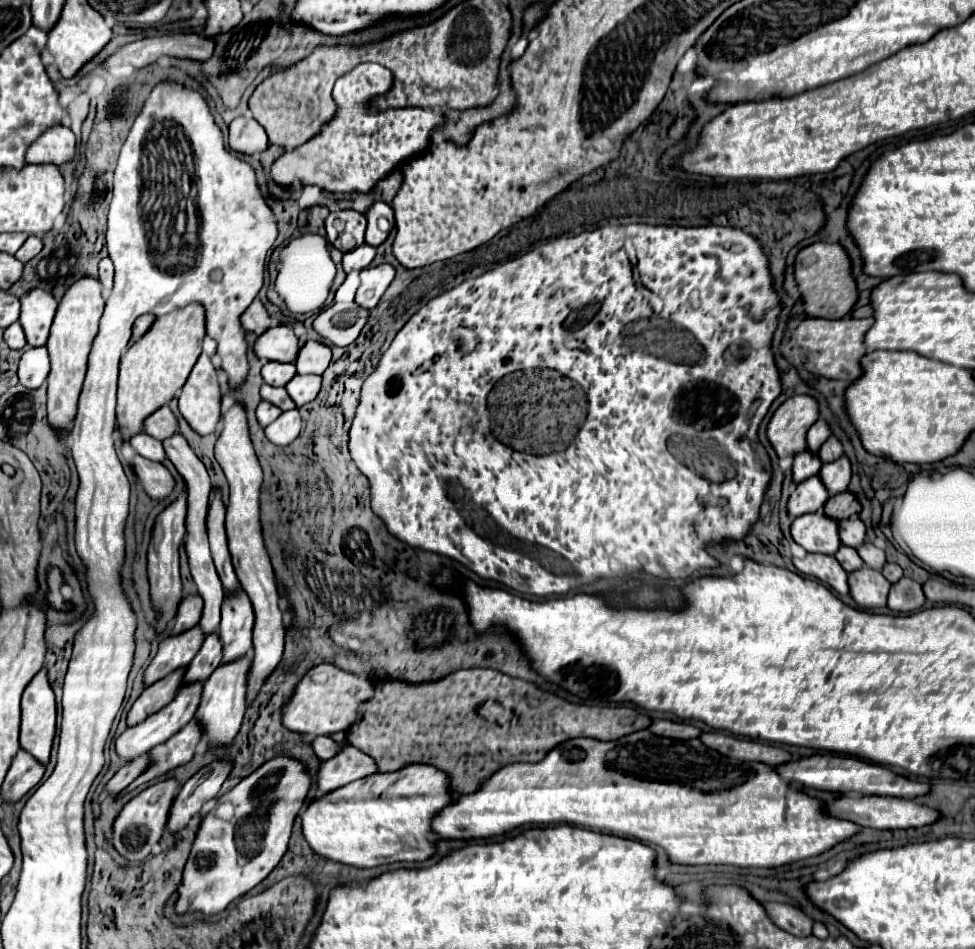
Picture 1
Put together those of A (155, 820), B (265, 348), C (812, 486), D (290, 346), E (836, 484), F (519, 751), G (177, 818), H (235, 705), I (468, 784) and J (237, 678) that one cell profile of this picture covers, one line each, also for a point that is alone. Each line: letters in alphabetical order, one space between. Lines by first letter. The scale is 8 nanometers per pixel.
A
B D
C
E
F I
G
H J

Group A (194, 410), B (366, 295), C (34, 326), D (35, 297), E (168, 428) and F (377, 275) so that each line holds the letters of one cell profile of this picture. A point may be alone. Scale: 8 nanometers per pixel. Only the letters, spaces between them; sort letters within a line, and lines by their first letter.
A
B F
C D
E

